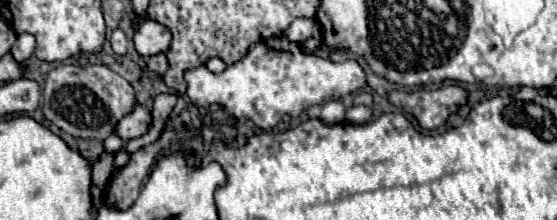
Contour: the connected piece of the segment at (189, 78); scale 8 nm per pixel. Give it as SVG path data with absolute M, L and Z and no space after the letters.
M269 38L265 42L255 44L249 54L245 58L241 58L239 62L227 66L221 74L213 74L207 70L207 66L197 66L193 70L185 72L185 82L187 82L187 96L195 106L201 108L209 108L211 104L221 104L229 114L241 118L251 118L259 128L267 130L273 128L283 114L289 116L299 116L305 108L309 108L311 104L323 104L329 98L343 98L359 88L365 86L365 72L359 66L357 60L345 60L345 62L331 62L331 60L323 60L315 54L305 54L301 50L299 44L289 42L287 38Z

